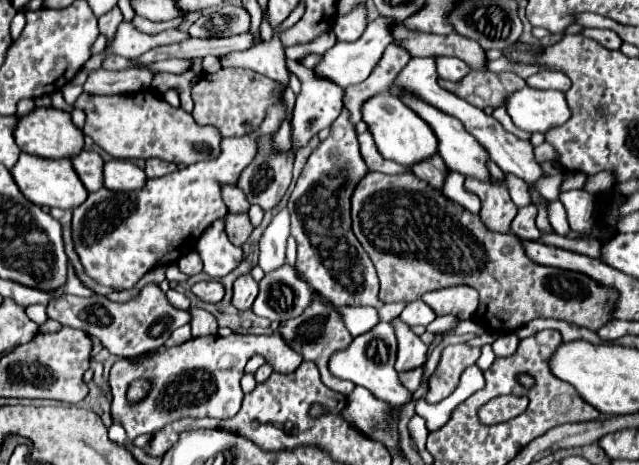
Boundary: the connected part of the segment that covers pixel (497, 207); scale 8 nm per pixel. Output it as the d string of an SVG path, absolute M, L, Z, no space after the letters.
M465 179L467 191L479 195L481 199L481 221L497 233L509 233L511 231L511 221L517 215L517 207L513 205L507 187L497 187L497 185L487 185L479 183L477 179Z

